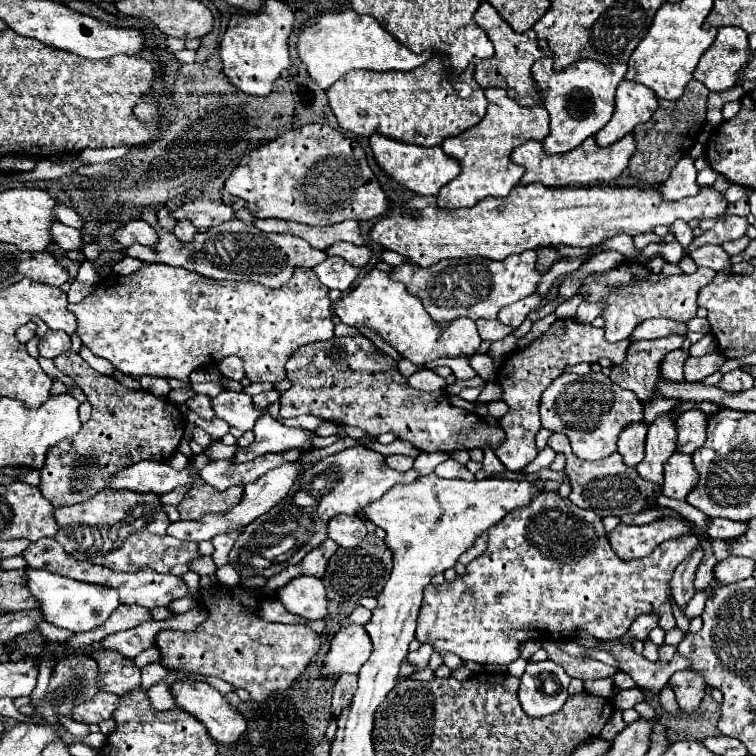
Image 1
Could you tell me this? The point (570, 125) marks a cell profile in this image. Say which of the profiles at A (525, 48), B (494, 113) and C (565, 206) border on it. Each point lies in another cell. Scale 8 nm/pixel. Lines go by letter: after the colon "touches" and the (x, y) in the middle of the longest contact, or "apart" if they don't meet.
A: touches (534, 78)
B: touches (549, 120)
C: apart

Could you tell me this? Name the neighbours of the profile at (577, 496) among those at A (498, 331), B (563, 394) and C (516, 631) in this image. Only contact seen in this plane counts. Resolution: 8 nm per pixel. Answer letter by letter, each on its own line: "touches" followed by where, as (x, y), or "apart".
A: apart
B: touches (574, 453)
C: touches (585, 508)

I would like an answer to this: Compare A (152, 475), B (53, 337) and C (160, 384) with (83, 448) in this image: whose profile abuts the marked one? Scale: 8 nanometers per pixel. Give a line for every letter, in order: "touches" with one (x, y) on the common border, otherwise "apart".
A: touches (134, 464)
B: touches (61, 353)
C: touches (152, 393)

